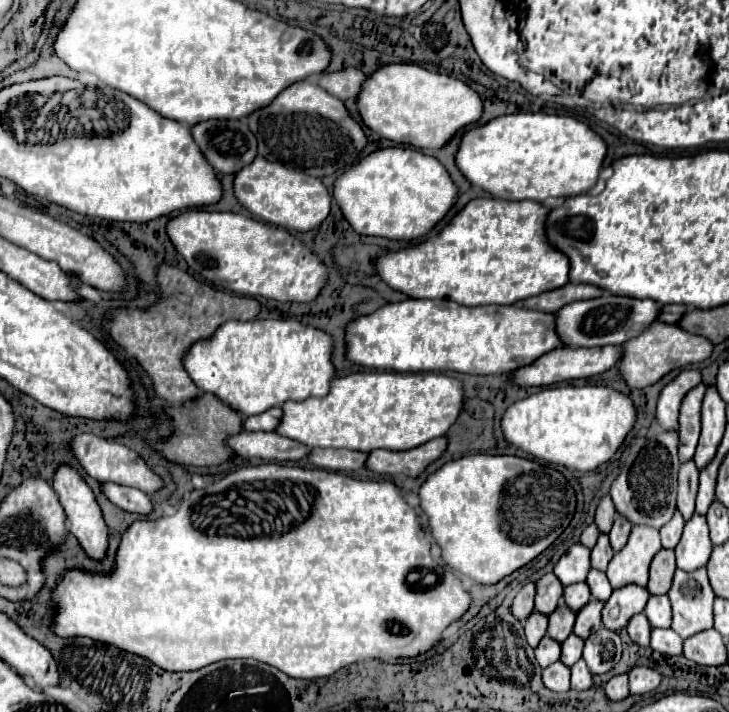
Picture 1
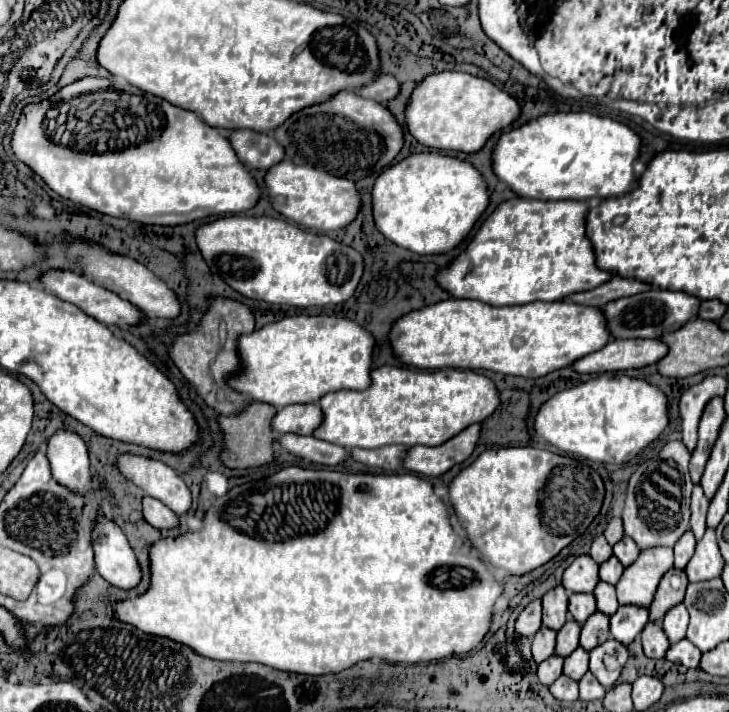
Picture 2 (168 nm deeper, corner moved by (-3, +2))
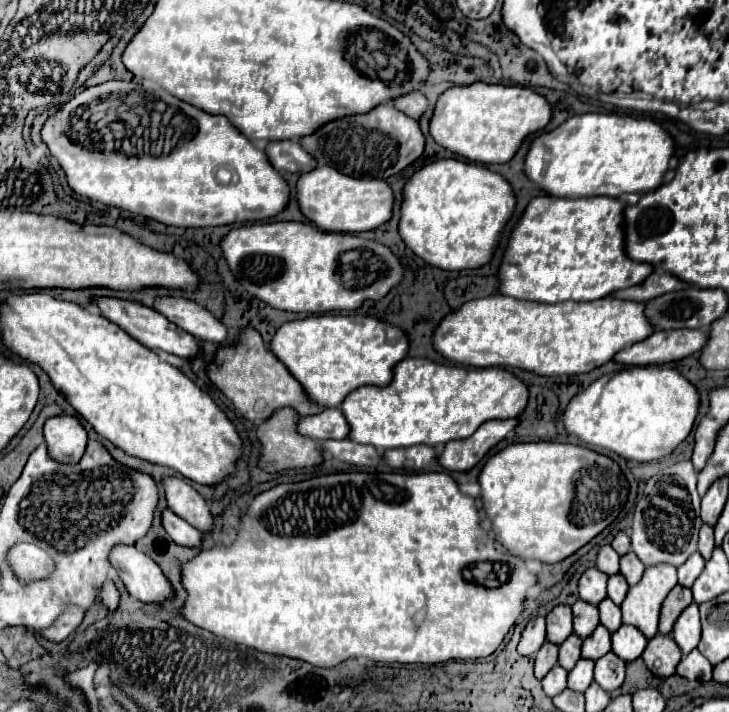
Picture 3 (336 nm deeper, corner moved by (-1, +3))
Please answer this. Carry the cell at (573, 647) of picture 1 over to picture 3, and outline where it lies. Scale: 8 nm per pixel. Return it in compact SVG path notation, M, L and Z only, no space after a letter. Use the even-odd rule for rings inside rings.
M580 658L578 664L568 672L568 688L576 692L584 692L588 684L594 680L592 670L594 670L594 662L588 658Z

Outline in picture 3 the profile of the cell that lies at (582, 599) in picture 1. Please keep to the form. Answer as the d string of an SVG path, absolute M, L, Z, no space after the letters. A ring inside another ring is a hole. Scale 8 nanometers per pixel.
M576 600L572 604L572 612L574 612L574 632L580 638L592 634L592 630L598 626L598 608L584 600Z

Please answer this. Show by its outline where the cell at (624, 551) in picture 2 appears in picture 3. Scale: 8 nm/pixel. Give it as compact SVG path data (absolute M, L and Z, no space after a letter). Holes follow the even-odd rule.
M628 552L620 558L620 572L628 580L628 584L636 584L644 572L644 564L640 564L640 558L634 552Z

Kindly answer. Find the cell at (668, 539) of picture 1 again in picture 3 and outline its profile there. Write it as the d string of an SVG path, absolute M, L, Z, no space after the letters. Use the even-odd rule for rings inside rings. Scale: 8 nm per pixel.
M694 552L680 568L678 568L678 582L682 586L692 586L692 580L696 580L696 576L702 572L704 568L704 558L700 556L700 552Z

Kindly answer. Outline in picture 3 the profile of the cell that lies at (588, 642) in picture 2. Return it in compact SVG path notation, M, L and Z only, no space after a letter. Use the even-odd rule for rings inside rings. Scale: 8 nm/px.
M600 624L588 638L582 642L582 656L590 660L598 660L610 650L610 632Z

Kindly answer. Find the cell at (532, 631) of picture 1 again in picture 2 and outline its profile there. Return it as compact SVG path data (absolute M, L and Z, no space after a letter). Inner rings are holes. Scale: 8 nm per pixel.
M542 627L534 639L532 639L532 655L536 663L542 663L546 657L554 655L554 647L556 647L556 633L552 629Z

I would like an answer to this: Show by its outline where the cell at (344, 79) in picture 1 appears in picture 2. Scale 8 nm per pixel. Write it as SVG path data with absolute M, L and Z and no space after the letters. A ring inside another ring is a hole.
M392 75L378 77L374 83L370 83L370 85L366 85L366 87L360 89L362 97L374 99L374 101L380 101L380 103L392 101L398 93L400 93L400 83Z

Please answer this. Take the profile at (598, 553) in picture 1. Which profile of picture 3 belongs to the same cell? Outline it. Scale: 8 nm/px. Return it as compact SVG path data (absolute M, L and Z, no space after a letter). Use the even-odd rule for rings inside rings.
M614 574L608 578L608 598L610 600L620 604L626 596L626 590L628 590L628 582L624 580L622 574Z

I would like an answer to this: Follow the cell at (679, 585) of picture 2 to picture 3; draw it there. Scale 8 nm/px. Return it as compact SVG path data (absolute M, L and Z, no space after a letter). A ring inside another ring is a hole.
M676 584L670 594L666 596L662 610L660 610L660 620L658 620L658 628L662 634L670 634L676 618L680 616L680 612L692 602L692 592L690 588L684 588L680 584Z

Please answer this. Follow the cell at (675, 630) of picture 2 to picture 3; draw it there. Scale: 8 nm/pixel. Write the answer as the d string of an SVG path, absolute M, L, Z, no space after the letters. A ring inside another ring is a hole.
M692 602L688 608L684 608L680 618L674 622L674 628L670 634L682 652L690 652L692 648L698 646L698 642L700 642L700 614L696 608L696 602Z

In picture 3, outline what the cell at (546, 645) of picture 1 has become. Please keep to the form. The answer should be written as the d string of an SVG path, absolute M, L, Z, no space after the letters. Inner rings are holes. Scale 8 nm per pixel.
M554 666L544 678L542 678L542 688L548 696L556 696L560 694L560 690L566 688L566 670L560 666Z

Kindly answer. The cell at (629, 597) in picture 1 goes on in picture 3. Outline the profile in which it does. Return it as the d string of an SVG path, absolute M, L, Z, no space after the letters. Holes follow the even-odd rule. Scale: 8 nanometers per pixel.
M622 624L616 632L612 632L612 652L618 654L624 662L636 660L646 648L646 636L638 632L632 624Z

